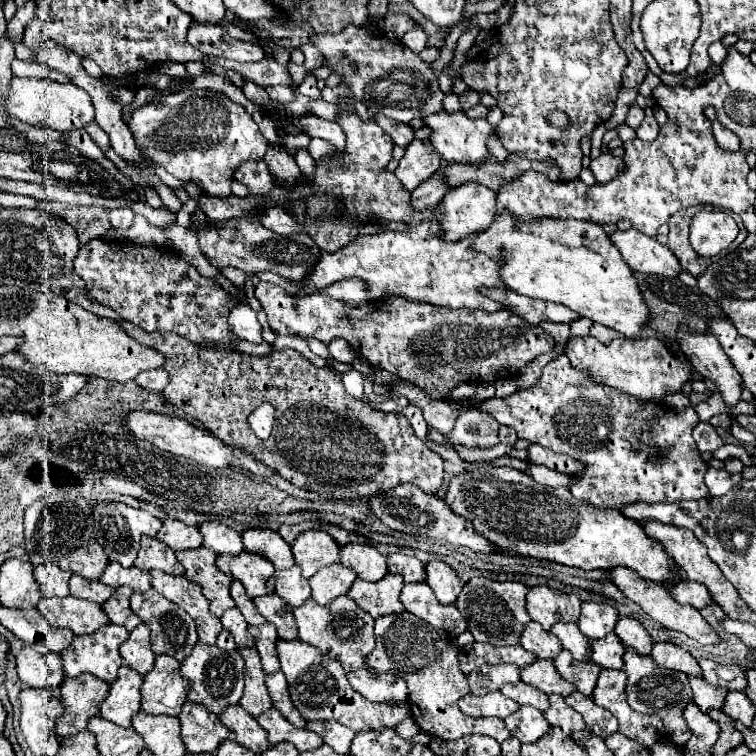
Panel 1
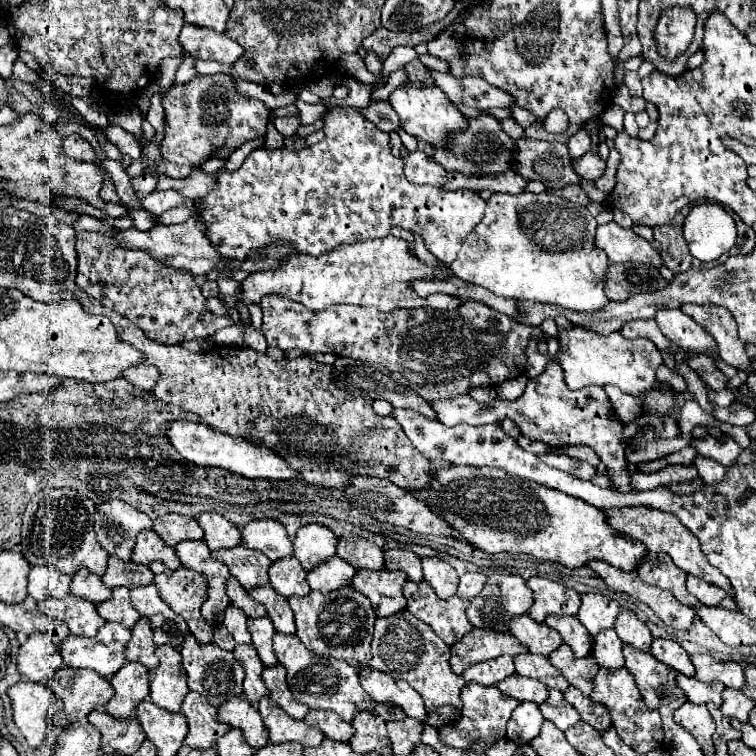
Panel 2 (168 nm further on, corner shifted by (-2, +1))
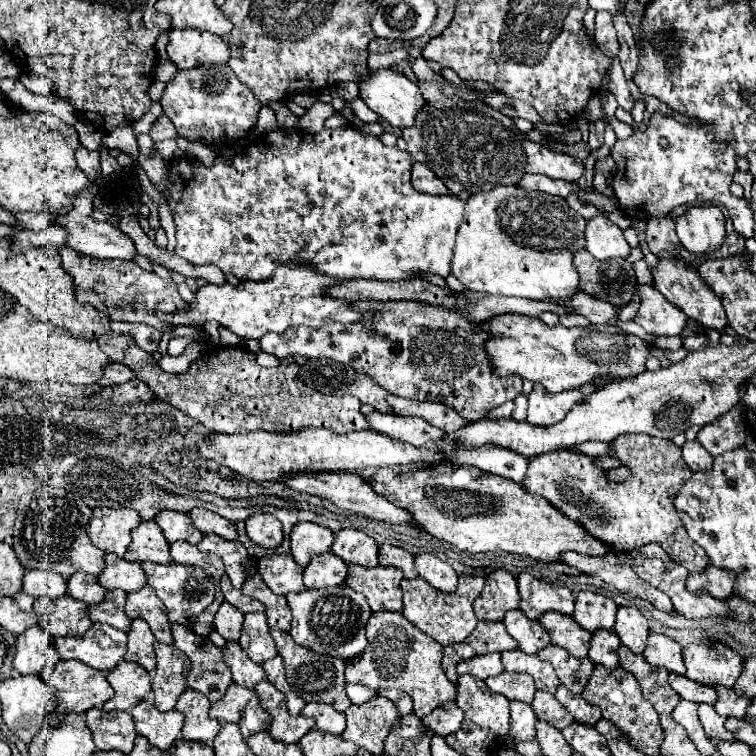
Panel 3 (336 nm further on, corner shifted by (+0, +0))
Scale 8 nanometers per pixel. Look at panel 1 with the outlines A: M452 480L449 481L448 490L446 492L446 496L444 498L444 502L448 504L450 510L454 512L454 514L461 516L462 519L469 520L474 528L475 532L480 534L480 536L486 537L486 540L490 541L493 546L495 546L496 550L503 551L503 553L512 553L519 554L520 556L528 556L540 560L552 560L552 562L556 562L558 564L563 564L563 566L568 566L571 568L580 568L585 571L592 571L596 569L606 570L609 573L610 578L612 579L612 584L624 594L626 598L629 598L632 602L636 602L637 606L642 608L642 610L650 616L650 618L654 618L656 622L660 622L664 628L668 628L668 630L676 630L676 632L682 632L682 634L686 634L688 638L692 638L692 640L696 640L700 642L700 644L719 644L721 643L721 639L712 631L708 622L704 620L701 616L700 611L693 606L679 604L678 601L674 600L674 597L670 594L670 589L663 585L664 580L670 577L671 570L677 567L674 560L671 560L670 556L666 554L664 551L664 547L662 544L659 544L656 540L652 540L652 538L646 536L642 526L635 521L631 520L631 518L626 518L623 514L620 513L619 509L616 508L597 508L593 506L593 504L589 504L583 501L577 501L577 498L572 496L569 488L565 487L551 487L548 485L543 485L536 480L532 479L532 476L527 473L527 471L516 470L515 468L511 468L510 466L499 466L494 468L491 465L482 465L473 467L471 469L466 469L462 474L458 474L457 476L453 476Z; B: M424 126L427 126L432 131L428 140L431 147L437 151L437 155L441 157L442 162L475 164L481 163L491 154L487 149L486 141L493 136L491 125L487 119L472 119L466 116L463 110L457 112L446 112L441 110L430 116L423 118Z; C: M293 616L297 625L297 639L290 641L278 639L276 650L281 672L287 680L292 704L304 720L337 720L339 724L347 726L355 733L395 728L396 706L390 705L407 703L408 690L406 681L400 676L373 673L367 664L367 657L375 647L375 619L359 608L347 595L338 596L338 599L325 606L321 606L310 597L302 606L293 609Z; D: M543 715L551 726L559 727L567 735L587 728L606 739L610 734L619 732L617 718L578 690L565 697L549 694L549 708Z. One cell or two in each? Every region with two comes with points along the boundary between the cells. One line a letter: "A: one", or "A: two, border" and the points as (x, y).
A: two, border (606, 570), (615, 566), (630, 567), (643, 579), (662, 583)
B: one
C: two, border (297, 639), (310, 643), (335, 659), (345, 672), (349, 685), (368, 700), (391, 704)
D: two, border (565, 697), (564, 700), (581, 716), (585, 727)

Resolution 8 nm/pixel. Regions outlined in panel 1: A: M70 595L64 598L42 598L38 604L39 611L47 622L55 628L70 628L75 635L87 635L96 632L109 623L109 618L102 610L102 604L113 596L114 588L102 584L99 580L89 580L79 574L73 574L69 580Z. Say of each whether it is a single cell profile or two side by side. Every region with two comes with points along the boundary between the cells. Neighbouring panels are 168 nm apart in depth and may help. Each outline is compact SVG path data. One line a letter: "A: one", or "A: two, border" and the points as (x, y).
A: two, border (70, 595), (94, 601), (100, 605)

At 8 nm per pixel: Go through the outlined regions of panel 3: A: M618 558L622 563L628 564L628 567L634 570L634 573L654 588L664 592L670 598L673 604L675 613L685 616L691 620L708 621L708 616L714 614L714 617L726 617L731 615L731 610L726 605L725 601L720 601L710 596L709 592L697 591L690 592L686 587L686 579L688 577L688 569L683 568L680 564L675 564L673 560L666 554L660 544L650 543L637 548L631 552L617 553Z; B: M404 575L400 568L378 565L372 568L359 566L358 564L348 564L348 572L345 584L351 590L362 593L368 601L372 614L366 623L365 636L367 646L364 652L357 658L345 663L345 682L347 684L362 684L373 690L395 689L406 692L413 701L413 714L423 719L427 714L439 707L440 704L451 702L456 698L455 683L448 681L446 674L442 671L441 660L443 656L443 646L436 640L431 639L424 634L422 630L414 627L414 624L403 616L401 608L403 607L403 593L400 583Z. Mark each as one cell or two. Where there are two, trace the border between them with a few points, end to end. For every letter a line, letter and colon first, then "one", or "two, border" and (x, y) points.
A: one
B: two, border (400, 611), (384, 610), (373, 613)

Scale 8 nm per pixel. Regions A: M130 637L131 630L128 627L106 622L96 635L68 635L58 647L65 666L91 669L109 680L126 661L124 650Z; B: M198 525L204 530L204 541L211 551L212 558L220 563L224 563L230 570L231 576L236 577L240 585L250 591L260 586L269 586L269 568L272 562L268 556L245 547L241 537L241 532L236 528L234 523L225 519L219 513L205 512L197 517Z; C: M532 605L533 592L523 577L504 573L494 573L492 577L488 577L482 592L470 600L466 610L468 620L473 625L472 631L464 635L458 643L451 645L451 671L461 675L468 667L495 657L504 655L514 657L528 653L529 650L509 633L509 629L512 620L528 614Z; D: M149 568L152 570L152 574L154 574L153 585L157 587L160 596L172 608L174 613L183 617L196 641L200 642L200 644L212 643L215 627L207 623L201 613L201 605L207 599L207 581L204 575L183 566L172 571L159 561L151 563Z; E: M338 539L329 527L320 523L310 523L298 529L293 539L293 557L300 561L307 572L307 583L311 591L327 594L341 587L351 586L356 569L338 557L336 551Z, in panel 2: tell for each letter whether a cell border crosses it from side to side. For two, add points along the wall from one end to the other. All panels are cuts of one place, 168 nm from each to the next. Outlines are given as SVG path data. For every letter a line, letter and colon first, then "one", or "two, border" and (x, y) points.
A: one
B: two, border (242, 543), (230, 548), (219, 548), (211, 551)
C: two, border (473, 628), (491, 630), (508, 632)
D: one
E: two, border (337, 554), (320, 562), (307, 572)

